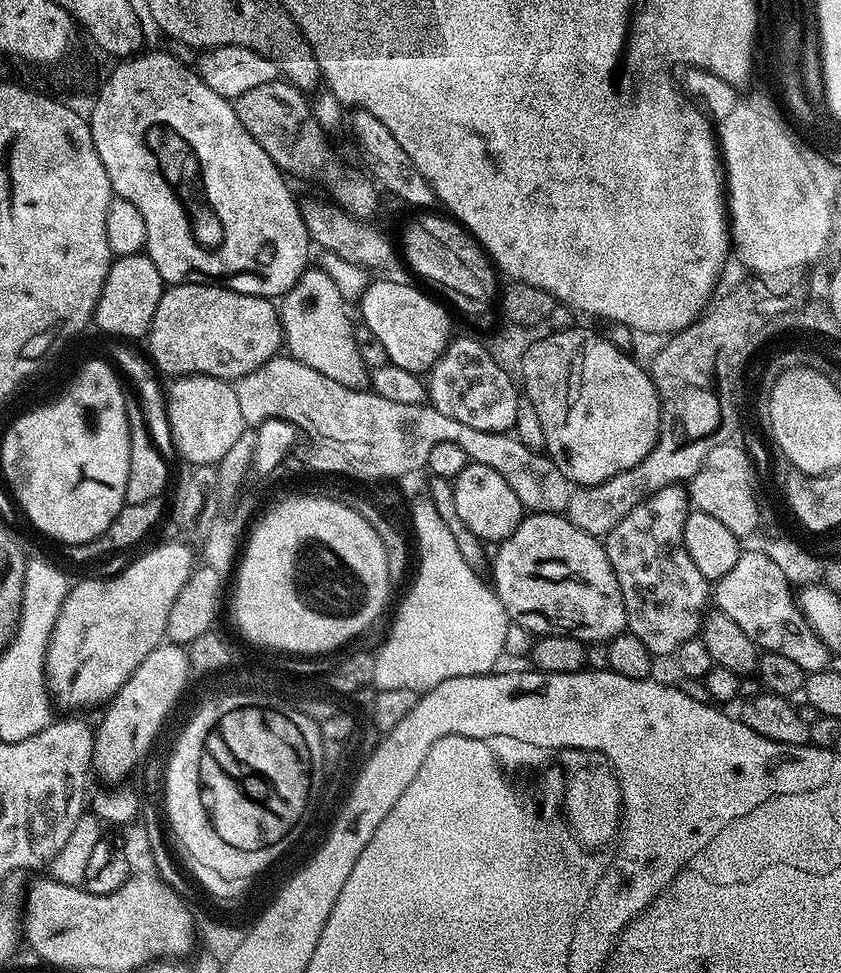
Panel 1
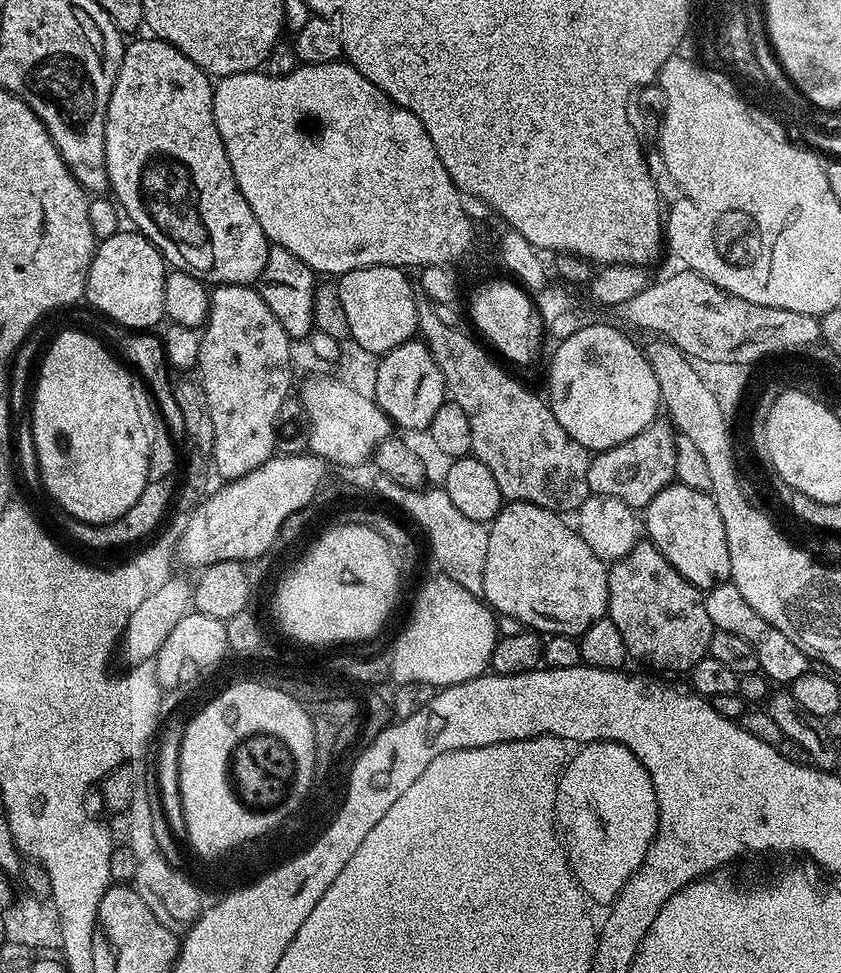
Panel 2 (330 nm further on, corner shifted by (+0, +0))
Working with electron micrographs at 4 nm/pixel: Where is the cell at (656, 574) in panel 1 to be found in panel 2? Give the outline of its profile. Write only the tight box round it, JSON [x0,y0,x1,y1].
[608,538,716,672]

